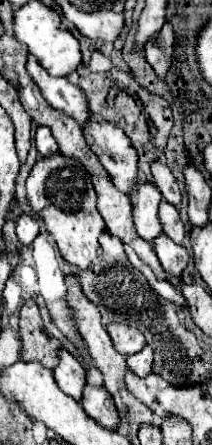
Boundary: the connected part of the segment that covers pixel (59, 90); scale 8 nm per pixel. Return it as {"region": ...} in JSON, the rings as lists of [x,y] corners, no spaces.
{"region":[[[28,54],[26,70],[34,78],[34,82],[40,86],[44,98],[54,108],[66,112],[78,124],[86,124],[88,122],[90,114],[88,114],[86,98],[84,98],[84,94],[82,94],[82,90],[78,86],[70,84],[68,78],[54,78],[54,76],[46,74],[46,70],[42,70],[42,66],[38,64],[38,60],[32,54]]]}

